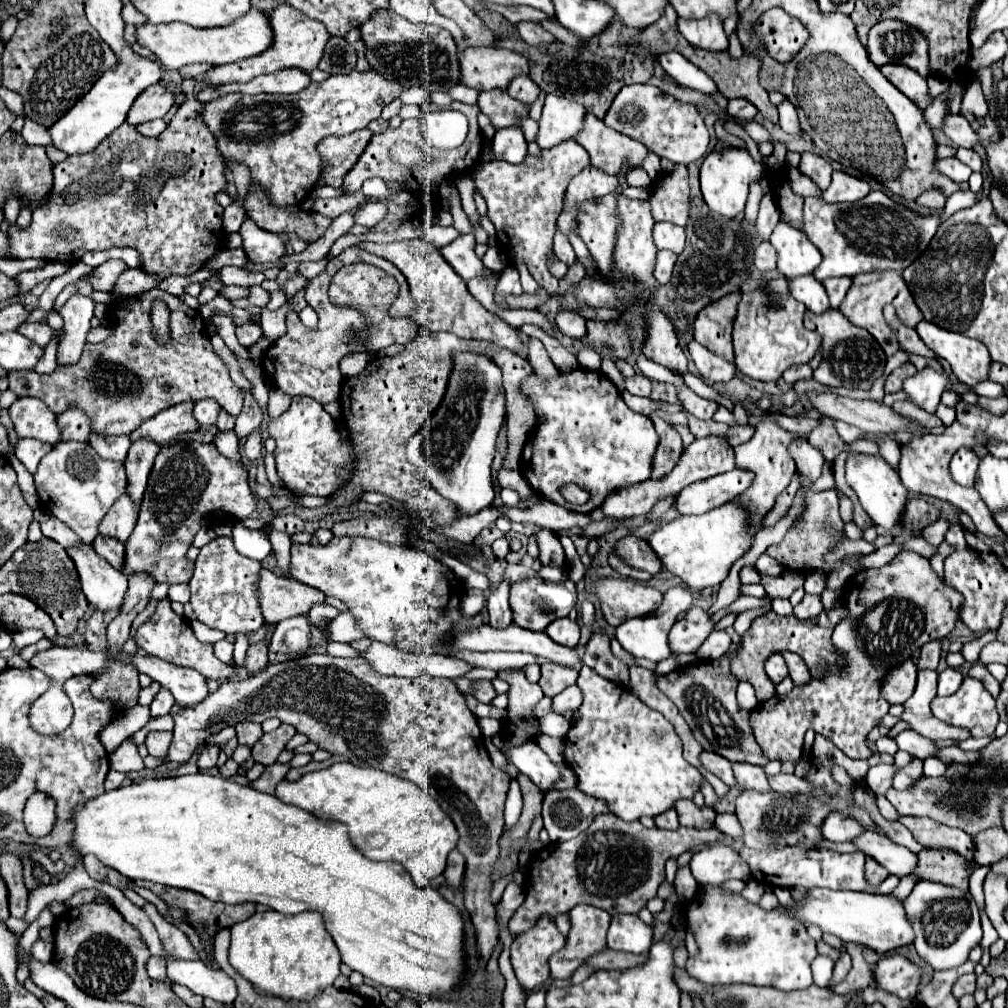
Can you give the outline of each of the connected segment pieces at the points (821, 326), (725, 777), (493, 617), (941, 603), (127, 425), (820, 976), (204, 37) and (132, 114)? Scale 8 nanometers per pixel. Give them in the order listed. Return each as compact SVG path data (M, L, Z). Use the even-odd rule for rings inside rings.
M827 309L823 313L805 311L805 327L821 335L821 355L823 361L815 369L813 379L831 385L831 387L849 387L849 389L871 389L871 383L883 375L885 369L885 353L877 343L875 337L865 329L851 325L839 309Z
M703 751L699 759L701 759L701 765L707 771L711 771L713 775L717 775L725 785L729 785L729 787L735 785L735 777L733 777L733 771L731 771L731 761L723 759L723 757L719 757L711 751Z
M501 579L491 585L491 593L487 597L487 611L489 611L489 625L491 627L511 625L511 609L507 603L509 587L511 585L507 579Z
M901 551L895 555L895 559L889 565L879 569L867 569L863 575L865 577L861 581L861 589L857 591L857 597L843 597L845 609L849 613L839 621L839 625L833 631L833 647L843 657L843 665L837 671L827 671L821 679L811 677L809 683L801 687L793 687L793 691L783 699L773 697L763 705L759 703L755 711L751 711L751 727L755 739L757 743L761 743L769 759L797 761L801 757L803 737L809 727L813 727L815 733L829 737L847 757L867 759L871 755L871 749L865 745L865 737L877 725L877 721L889 711L889 703L881 695L883 679L889 675L891 669L899 667L909 657L915 657L925 643L933 639L945 639L949 631L955 627L955 621L959 619L959 603L963 599L955 593L955 589L949 589L933 573L929 559L917 553Z
M155 287L129 297L123 307L111 303L109 327L111 335L105 341L85 345L77 365L59 365L49 375L35 371L9 373L9 389L17 397L39 397L55 415L73 407L81 409L91 421L91 433L103 437L129 435L145 419L185 401L199 403L203 399L215 399L227 413L239 415L243 395L231 381L227 365L213 353L201 313L187 307L179 297ZM155 299L163 299L171 309L169 329L173 339L169 345L157 345L151 339L147 311Z
M818 955L813 963L811 969L813 971L814 983L819 987L827 987L831 981L834 963L830 957Z
M251 9L243 19L231 23L231 27L217 27L217 29L195 29L185 23L163 23L163 25L139 25L137 27L137 43L149 47L151 53L157 57L161 67L165 69L181 69L183 65L191 63L209 63L209 65L225 65L235 63L247 57L259 55L273 43L273 35L263 11Z
M155 83L147 87L131 105L131 111L127 113L129 125L141 125L153 119L163 117L173 107L173 95L169 89L163 87L163 83Z

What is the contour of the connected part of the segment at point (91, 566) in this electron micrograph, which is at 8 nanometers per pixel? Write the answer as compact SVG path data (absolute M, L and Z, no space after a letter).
M83 545L79 549L71 547L67 553L75 561L87 601L97 611L119 611L127 593L127 575L115 571L105 559L99 559L91 545Z

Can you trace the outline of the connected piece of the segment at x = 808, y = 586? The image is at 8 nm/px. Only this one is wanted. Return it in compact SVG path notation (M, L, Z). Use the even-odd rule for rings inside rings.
M811 571L805 579L805 593L815 593L821 595L825 589L825 573L823 571Z

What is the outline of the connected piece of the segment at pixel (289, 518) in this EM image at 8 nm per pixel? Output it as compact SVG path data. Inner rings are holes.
M277 515L271 521L271 527L277 529L277 531L285 531L287 535L295 535L295 533L305 531L305 521L297 515Z

